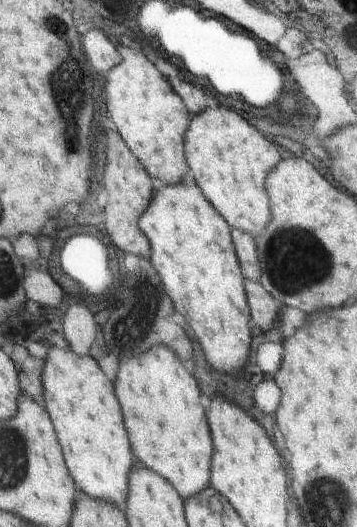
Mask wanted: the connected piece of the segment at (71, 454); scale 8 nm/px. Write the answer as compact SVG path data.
M47 344L41 372L43 405L54 422L56 436L66 457L76 488L98 500L112 500L124 508L128 472L132 468L130 440L122 420L119 397L95 357L80 356L71 350Z

